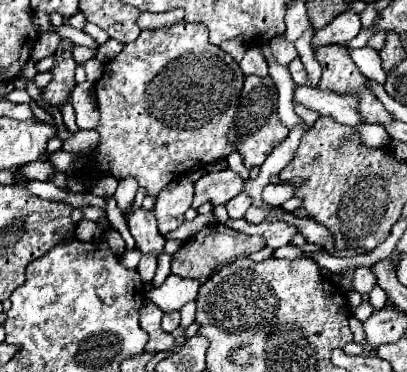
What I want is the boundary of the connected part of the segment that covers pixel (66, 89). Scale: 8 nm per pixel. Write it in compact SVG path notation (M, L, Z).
M62 38L56 52L54 52L56 62L48 70L52 74L52 80L44 88L40 88L42 102L38 104L36 100L32 100L32 104L36 104L38 108L42 108L42 106L64 106L68 102L70 92L76 86L74 70L78 66L76 60L72 58L72 50L74 50L74 42L68 38Z

